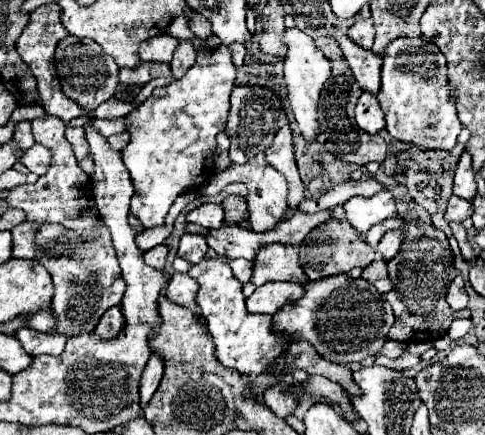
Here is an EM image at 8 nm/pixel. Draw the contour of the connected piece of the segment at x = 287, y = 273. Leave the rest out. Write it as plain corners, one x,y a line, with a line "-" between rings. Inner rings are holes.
271,243
263,245
257,253
257,263
253,261
253,277
251,283
257,287
267,281
293,281
305,285
309,279
305,277
299,265
299,247

